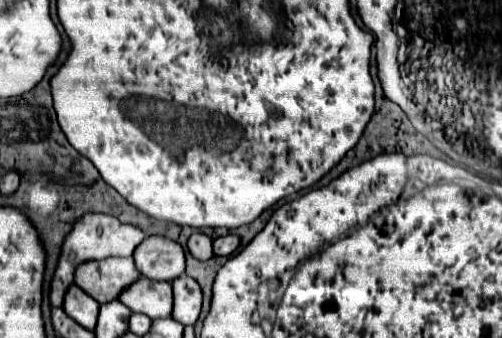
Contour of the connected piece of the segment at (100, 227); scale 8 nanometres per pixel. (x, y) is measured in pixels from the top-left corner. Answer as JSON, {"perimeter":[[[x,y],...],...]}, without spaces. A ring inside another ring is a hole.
{"perimeter":[[[85,214],[81,220],[75,222],[71,234],[63,242],[61,258],[51,282],[51,294],[49,300],[55,308],[63,306],[63,296],[73,284],[73,274],[77,270],[77,264],[83,264],[87,260],[105,260],[109,256],[133,256],[133,250],[143,242],[145,234],[137,226],[123,224],[115,216],[109,214]]]}

